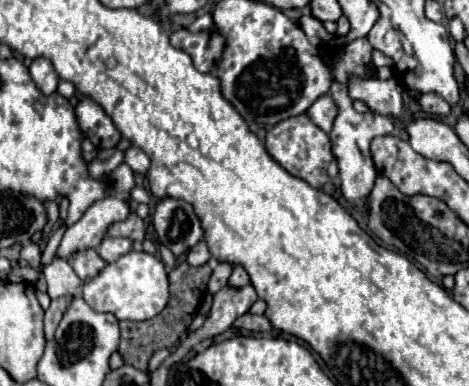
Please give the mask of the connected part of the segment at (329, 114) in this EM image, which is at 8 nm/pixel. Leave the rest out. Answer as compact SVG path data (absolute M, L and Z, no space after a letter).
M329 94L319 96L311 108L307 110L307 116L313 120L313 124L317 124L323 132L329 132L329 128L333 126L333 120L337 116L337 108L333 104L333 98Z

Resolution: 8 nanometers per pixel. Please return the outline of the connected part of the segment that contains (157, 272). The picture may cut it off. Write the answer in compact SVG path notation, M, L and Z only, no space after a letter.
M127 252L117 262L107 264L93 280L83 284L83 300L97 312L111 312L119 320L149 320L169 302L169 280L163 260L147 252Z

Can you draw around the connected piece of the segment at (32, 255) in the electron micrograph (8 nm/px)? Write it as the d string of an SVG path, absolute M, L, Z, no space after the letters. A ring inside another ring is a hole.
M27 242L27 244L23 244L23 248L21 248L21 258L27 260L31 266L37 266L37 264L39 264L39 254L41 254L41 250L39 250L37 244Z

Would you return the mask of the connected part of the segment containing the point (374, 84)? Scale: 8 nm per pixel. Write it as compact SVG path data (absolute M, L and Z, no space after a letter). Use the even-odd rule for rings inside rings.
M353 76L349 80L347 88L349 88L349 94L353 96L353 100L363 100L373 112L379 112L381 116L401 118L405 114L401 82L397 78L361 80L361 78Z

